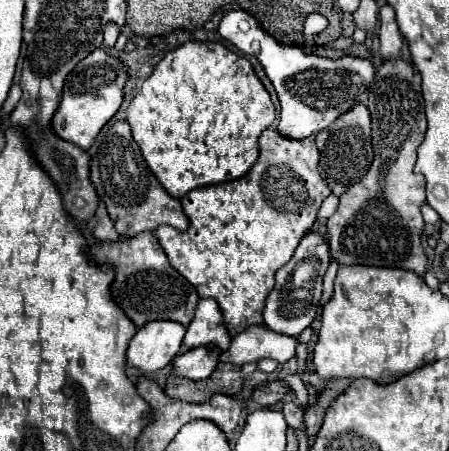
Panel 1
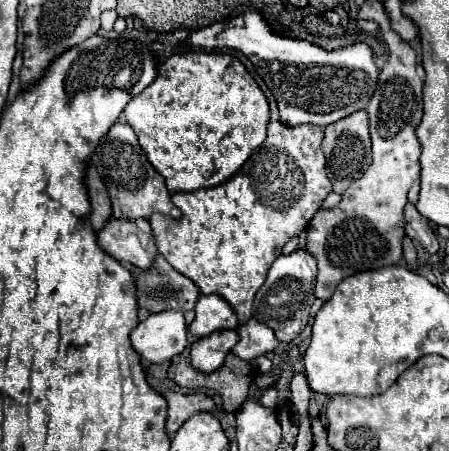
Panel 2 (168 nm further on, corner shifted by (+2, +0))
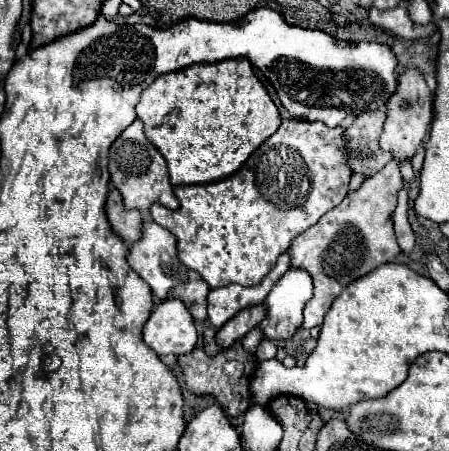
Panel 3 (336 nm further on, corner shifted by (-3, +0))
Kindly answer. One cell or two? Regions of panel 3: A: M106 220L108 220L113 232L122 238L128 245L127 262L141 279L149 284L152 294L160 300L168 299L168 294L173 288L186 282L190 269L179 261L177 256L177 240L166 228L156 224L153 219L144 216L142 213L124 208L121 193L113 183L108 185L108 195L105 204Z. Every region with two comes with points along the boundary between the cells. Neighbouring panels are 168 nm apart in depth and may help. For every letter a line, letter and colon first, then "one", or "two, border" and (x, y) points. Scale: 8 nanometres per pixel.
A: two, border (146, 217), (141, 222), (140, 235), (128, 245)

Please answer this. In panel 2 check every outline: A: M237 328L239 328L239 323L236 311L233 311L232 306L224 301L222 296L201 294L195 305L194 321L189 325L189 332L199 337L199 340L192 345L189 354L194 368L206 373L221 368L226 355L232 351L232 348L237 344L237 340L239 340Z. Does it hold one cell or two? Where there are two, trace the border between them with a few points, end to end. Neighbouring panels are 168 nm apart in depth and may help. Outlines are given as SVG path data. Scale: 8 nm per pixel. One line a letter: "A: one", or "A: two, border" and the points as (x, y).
A: two, border (236, 329), (212, 331), (199, 338)

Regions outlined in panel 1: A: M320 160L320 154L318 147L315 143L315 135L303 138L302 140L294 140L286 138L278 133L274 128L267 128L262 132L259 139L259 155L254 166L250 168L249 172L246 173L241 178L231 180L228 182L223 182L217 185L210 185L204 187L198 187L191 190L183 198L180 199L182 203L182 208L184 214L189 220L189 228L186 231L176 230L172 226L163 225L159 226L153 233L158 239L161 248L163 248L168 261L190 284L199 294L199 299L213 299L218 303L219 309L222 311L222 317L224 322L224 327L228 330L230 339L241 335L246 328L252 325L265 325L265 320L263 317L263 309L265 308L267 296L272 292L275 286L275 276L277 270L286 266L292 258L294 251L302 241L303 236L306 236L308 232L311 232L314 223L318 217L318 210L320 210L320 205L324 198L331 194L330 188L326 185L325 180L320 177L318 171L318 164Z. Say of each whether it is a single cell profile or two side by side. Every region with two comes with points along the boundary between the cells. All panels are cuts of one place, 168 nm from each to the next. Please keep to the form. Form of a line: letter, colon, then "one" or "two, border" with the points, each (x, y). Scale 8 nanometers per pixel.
A: one

